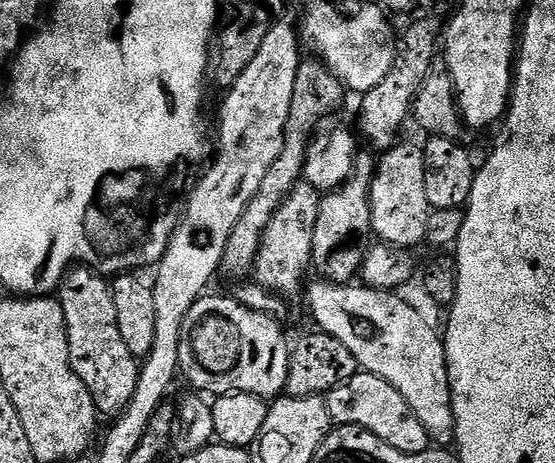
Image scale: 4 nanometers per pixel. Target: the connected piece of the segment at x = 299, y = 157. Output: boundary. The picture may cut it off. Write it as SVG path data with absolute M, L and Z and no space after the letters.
M303 62L296 74L296 88L292 90L292 104L286 123L286 137L276 162L272 162L272 170L264 174L264 182L260 182L260 190L248 202L244 214L240 214L240 222L232 230L232 238L228 238L228 246L224 250L222 268L242 276L255 267L257 252L260 250L261 238L265 228L272 221L273 215L281 208L281 204L304 176L306 166L306 149L319 127L320 121L331 115L333 108L342 104L344 89L341 82L330 73L330 69L321 62Z

